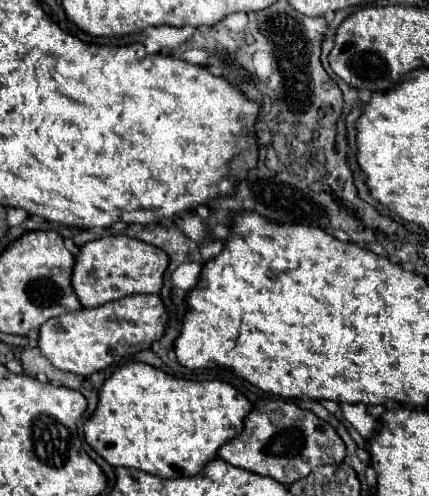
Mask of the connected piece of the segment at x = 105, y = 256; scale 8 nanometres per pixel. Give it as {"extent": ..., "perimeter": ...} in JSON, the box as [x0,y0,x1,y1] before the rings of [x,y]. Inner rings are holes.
{"extent":[72,235,168,307],"perimeter":[[[108,235],[80,247],[74,257],[72,289],[76,291],[82,307],[98,307],[134,293],[160,293],[166,267],[168,255],[162,249],[128,235]]]}

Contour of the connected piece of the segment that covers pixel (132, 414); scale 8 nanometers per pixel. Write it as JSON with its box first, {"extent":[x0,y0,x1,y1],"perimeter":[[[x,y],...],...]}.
{"extent":[84,361,252,479],"perimeter":[[[126,361],[102,383],[98,391],[98,407],[84,423],[86,443],[104,457],[112,467],[134,467],[146,473],[176,479],[196,475],[204,463],[212,461],[218,449],[236,437],[244,427],[244,417],[250,413],[252,403],[230,383],[224,381],[186,381],[164,373],[140,361]]]}

